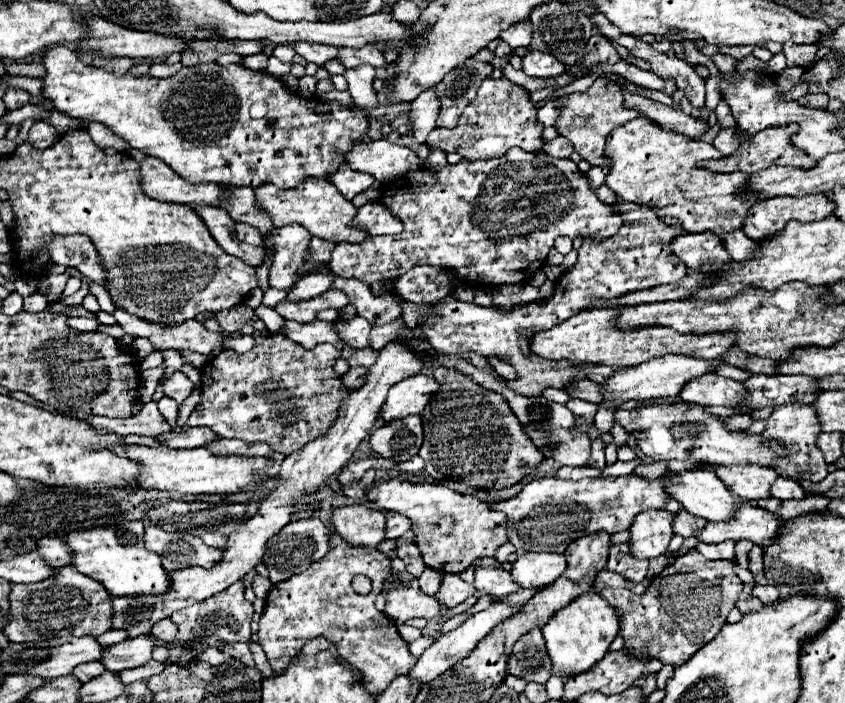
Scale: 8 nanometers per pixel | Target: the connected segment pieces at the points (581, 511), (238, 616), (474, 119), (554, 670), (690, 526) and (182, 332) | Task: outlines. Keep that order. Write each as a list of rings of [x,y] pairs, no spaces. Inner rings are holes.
[[[637,474],[609,476],[609,478],[581,478],[581,480],[559,480],[539,478],[523,486],[523,490],[505,502],[495,502],[491,508],[507,514],[507,534],[515,548],[527,552],[565,552],[571,540],[581,538],[589,532],[605,530],[609,534],[631,528],[639,512],[651,508],[663,508],[671,496],[667,496],[667,480],[671,476],[659,476],[647,480]]]
[[[243,582],[231,584],[227,590],[201,600],[199,604],[187,606],[175,614],[171,614],[171,620],[179,626],[177,638],[169,646],[171,656],[167,658],[167,664],[179,662],[183,666],[191,664],[197,660],[197,654],[203,652],[209,646],[221,646],[223,642],[249,642],[251,638],[251,616],[253,616],[253,606],[243,598]]]
[[[485,78],[475,100],[467,104],[455,128],[435,128],[429,138],[429,148],[439,148],[443,152],[457,152],[465,160],[487,160],[495,156],[503,156],[509,148],[517,146],[527,152],[541,152],[545,146],[543,140],[543,124],[537,122],[537,104],[531,100],[529,92],[507,78]]]
[[[597,592],[581,594],[543,626],[547,654],[551,654],[551,674],[561,674],[563,680],[569,680],[579,672],[591,670],[607,654],[617,634],[619,620],[615,610],[609,608],[609,604],[597,596]]]
[[[679,510],[677,518],[673,522],[673,530],[675,530],[675,534],[679,534],[683,538],[691,538],[691,536],[697,536],[699,528],[703,528],[705,524],[707,524],[707,520],[699,518],[699,516],[691,516],[685,510]]]
[[[115,308],[115,320],[123,326],[123,330],[137,338],[147,338],[157,352],[179,350],[179,352],[199,352],[211,354],[215,348],[223,346],[227,338],[223,332],[209,332],[197,320],[185,320],[183,324],[147,324],[147,320],[139,320],[139,316],[131,316],[123,312],[123,308]]]

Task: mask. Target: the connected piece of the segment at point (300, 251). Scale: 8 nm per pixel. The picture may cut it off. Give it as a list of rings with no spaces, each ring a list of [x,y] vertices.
[[[289,224],[289,226],[283,226],[283,228],[275,228],[273,234],[269,236],[267,244],[273,246],[275,250],[275,258],[273,258],[273,264],[271,264],[271,270],[269,270],[269,286],[271,288],[277,288],[277,290],[287,290],[295,284],[297,278],[305,276],[305,274],[315,274],[315,272],[323,272],[323,274],[331,274],[335,276],[331,270],[329,270],[329,264],[315,264],[313,270],[307,270],[307,252],[311,250],[309,244],[311,244],[311,234],[299,226],[299,224]]]

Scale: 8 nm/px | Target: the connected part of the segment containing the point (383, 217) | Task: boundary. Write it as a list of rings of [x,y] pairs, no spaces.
[[[369,202],[361,206],[353,224],[365,228],[371,236],[403,232],[403,222],[395,218],[395,214],[385,204],[377,204],[377,202]]]

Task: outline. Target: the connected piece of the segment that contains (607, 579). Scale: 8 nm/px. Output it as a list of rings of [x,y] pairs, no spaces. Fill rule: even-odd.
[[[601,570],[599,574],[597,574],[597,578],[595,578],[595,590],[599,592],[599,590],[603,590],[603,588],[609,588],[609,586],[613,586],[613,588],[629,588],[629,590],[633,590],[635,594],[641,594],[647,586],[649,586],[649,582],[647,580],[643,580],[643,582],[639,582],[639,584],[635,584],[635,582],[631,582],[631,580],[627,580],[627,578],[623,578],[621,574],[615,574],[615,572],[609,572],[609,570]]]

